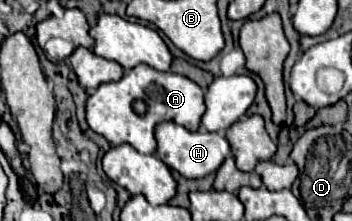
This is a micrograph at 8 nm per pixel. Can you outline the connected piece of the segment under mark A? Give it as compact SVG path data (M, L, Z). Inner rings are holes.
M137 65L129 69L121 81L117 83L105 83L99 85L99 89L87 99L87 123L89 127L103 135L109 143L121 145L129 143L139 153L155 153L157 141L155 141L155 127L163 121L173 121L177 125L183 125L189 131L197 131L201 117L205 113L205 93L199 85L193 85L187 77L181 77L173 71L157 71L149 69L149 65ZM133 101L145 101L147 111L145 115L139 115L133 111Z

